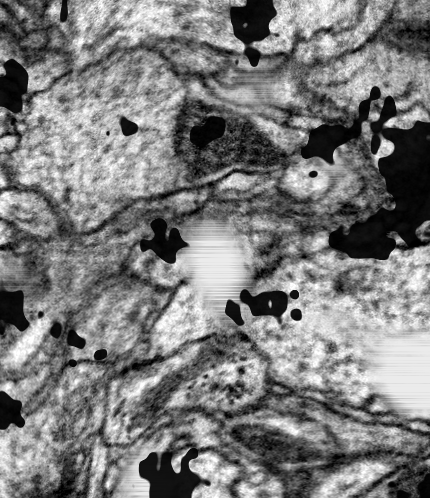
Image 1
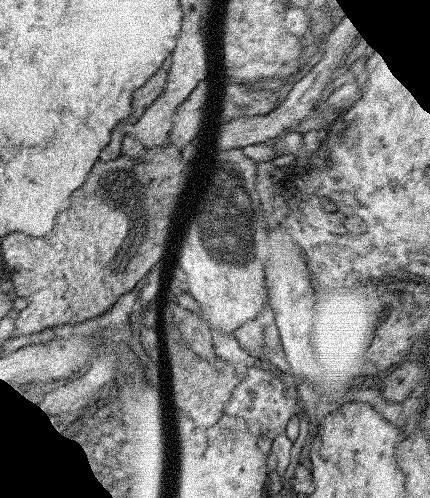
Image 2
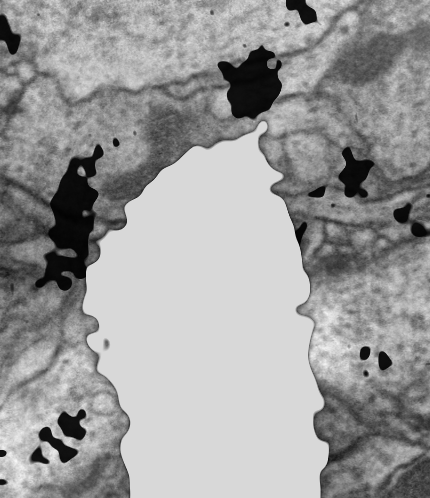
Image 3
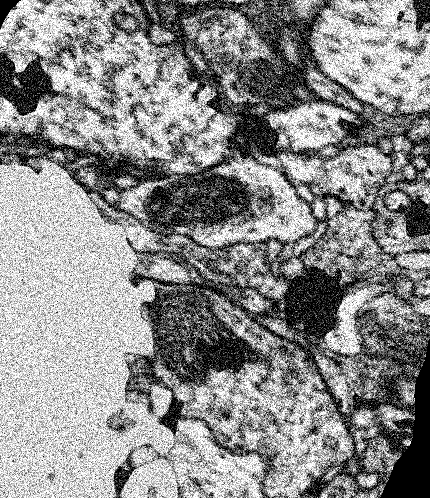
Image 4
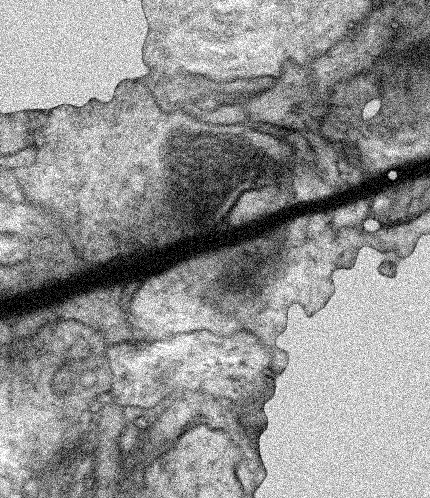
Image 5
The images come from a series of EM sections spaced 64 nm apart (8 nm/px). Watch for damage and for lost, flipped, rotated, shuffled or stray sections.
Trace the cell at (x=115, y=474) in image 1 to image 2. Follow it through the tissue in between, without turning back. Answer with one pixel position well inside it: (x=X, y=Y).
(x=304, y=483)

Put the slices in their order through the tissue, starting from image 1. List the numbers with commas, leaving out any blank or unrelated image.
1, 5, 4, 3, 2

